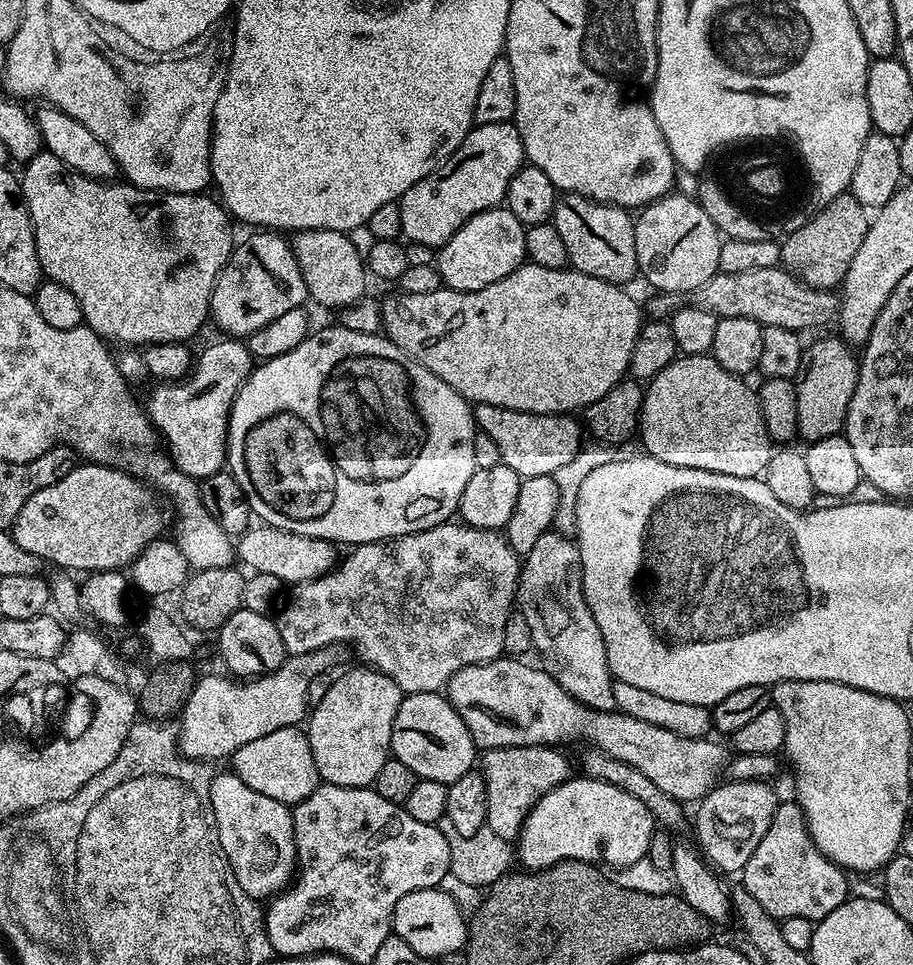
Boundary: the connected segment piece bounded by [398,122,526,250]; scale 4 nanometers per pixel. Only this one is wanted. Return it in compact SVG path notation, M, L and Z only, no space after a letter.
M515 123L476 124L452 156L449 156L435 172L414 182L414 186L410 186L410 190L406 190L406 194L400 197L398 203L403 239L414 244L425 244L433 250L439 249L440 245L446 243L467 220L474 218L474 214L503 205L508 194L510 178L514 178L514 174L518 174L518 170L525 167L525 164L522 138Z

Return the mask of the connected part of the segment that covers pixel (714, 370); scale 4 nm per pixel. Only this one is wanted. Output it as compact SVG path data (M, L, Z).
M681 355L662 374L658 374L654 379L647 381L644 389L644 405L640 411L640 426L638 429L638 440L644 443L643 451L649 456L658 458L662 462L670 462L670 466L682 466L683 468L693 468L694 470L710 470L714 474L730 474L730 478L760 478L766 470L766 462L770 462L774 451L774 443L768 436L764 419L760 413L760 402L755 391L752 392L744 385L745 381L732 372L722 370L718 362L707 356L686 356Z

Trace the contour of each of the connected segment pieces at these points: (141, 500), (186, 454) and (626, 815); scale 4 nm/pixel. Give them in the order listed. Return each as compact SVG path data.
M84 462L72 467L63 478L54 482L54 486L38 490L38 494L34 494L34 498L18 510L18 518L12 524L10 533L22 550L36 554L40 560L52 563L50 565L57 569L71 570L76 574L124 570L138 558L147 544L165 535L163 507L161 497L129 472L115 466Z
M220 338L204 353L195 357L191 372L187 376L171 382L160 382L146 399L146 411L153 425L177 468L193 478L203 478L221 471L228 459L228 415L232 409L238 390L252 373L254 358L250 354L247 343L240 338Z
M570 778L550 790L550 794L528 811L518 837L520 860L524 863L521 865L528 870L539 870L559 860L605 860L616 868L628 868L643 861L654 831L650 810L646 810L634 794L626 794L626 790L610 786L610 782L576 779Z

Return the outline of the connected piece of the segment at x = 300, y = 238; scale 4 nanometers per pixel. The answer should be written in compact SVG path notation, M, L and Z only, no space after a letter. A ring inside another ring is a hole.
M315 228L295 233L290 243L298 258L306 290L313 301L316 299L324 308L339 310L350 307L365 295L364 287L367 286L368 280L370 281L369 273L366 271L366 260L354 250L348 234Z

